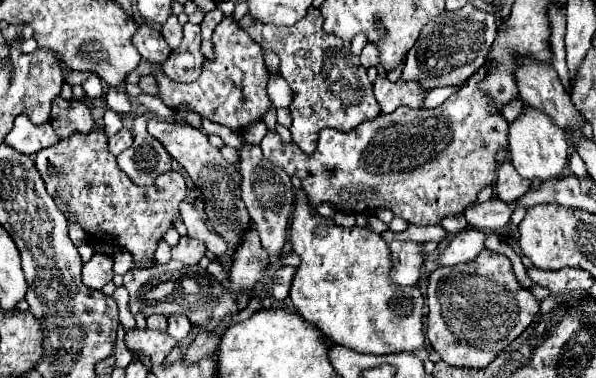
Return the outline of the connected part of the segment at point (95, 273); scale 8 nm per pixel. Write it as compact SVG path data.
M99 251L95 253L85 265L83 265L83 283L89 287L89 289L103 289L103 285L107 281L113 279L113 259Z

